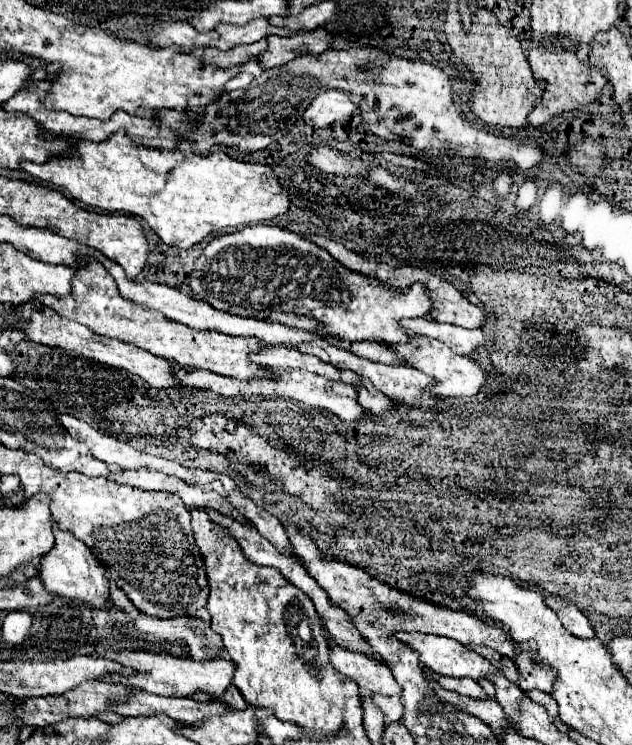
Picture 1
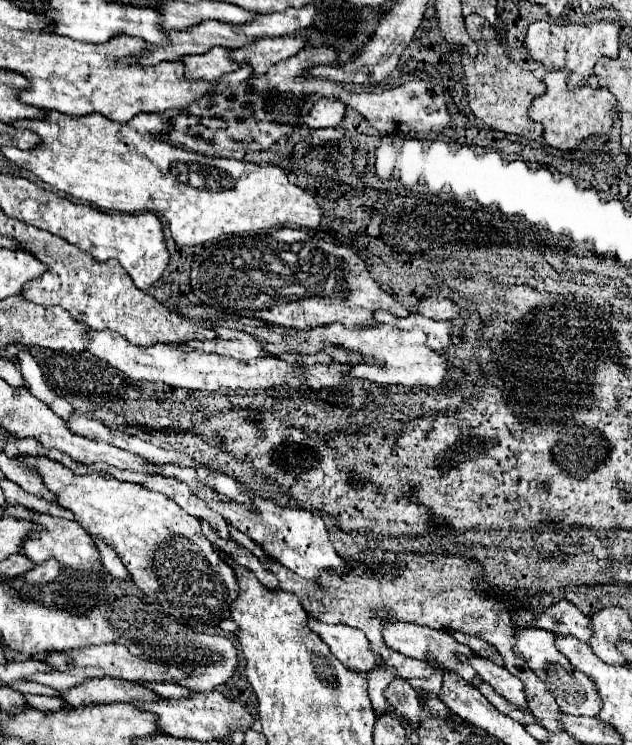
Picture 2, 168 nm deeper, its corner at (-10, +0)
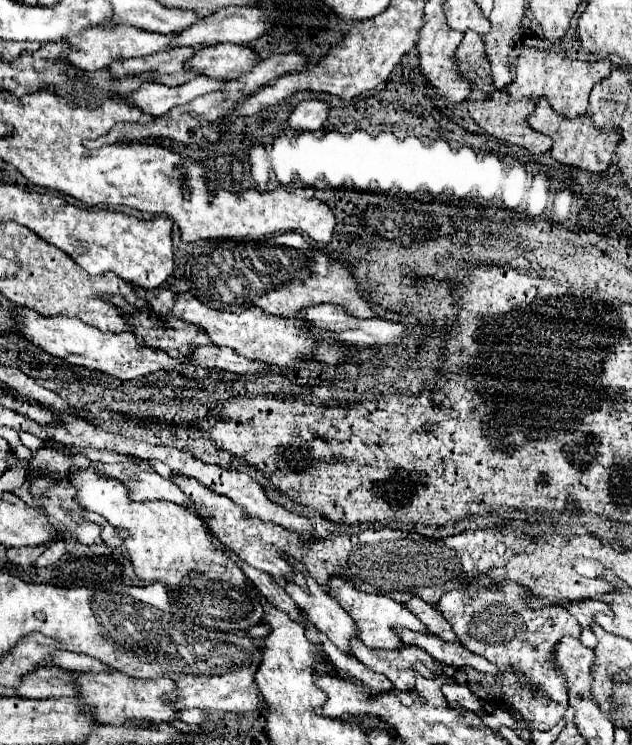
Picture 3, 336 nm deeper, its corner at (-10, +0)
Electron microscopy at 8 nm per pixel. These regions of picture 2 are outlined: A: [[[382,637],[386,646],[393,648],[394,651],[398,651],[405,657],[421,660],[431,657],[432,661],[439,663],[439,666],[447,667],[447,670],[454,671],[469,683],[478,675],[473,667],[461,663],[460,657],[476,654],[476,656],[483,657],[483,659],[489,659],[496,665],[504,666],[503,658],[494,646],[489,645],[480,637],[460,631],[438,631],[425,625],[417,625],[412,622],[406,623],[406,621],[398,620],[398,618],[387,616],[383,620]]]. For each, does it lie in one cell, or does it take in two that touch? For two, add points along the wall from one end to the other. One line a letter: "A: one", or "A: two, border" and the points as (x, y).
A: two, border (449, 630), (459, 642), (465, 644), (473, 653)

